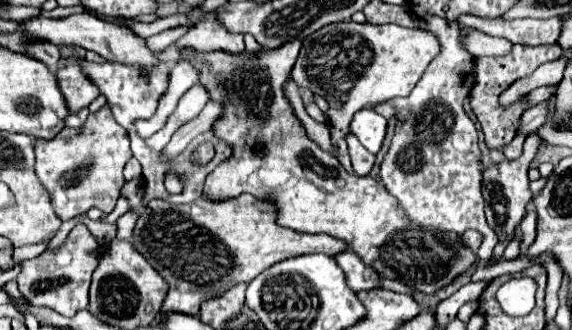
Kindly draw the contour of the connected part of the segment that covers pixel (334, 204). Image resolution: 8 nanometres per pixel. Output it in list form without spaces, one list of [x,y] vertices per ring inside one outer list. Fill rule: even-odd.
[[[291,40],[277,50],[263,50],[257,58],[249,58],[247,52],[187,58],[197,66],[201,84],[209,88],[211,98],[225,106],[225,114],[213,126],[215,134],[233,144],[231,158],[223,160],[207,176],[203,196],[213,202],[237,198],[245,192],[273,198],[281,226],[297,232],[323,232],[345,240],[379,274],[401,280],[419,292],[435,294],[449,286],[475,264],[475,252],[459,242],[453,232],[435,230],[433,236],[431,228],[413,224],[397,198],[379,180],[345,172],[333,154],[323,152],[307,138],[281,88],[289,78],[299,48],[301,40]],[[259,138],[265,138],[263,154],[251,150]]]

